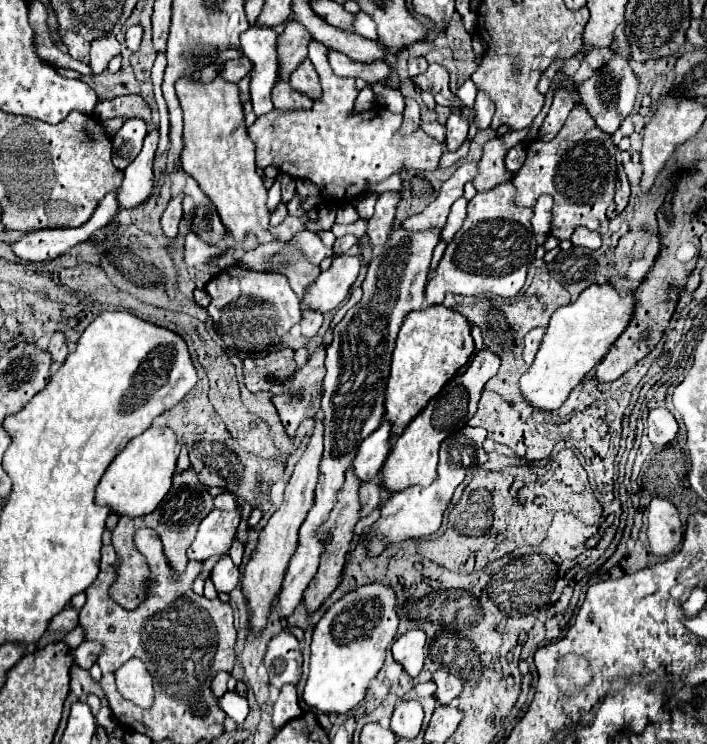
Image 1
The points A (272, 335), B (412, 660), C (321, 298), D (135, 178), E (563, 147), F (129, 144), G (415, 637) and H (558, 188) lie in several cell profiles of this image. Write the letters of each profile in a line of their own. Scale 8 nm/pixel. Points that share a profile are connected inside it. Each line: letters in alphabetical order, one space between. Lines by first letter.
A
B G
C
D
E H
F

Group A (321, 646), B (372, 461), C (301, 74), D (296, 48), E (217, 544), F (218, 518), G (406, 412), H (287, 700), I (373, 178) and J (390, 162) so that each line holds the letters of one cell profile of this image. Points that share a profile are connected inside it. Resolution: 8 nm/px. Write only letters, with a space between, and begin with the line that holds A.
A
B
C
D
E F
G
H
I J

